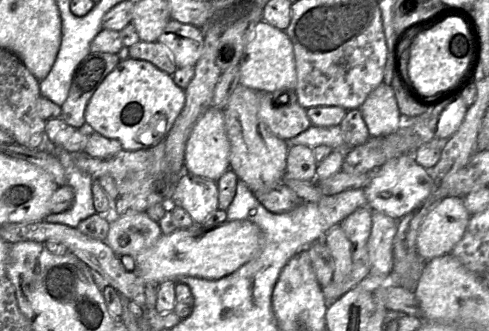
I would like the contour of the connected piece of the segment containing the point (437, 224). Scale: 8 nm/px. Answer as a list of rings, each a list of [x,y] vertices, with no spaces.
[[[445,197],[439,201],[423,219],[417,236],[418,254],[426,261],[443,256],[452,251],[462,239],[471,214],[464,205],[463,197]]]

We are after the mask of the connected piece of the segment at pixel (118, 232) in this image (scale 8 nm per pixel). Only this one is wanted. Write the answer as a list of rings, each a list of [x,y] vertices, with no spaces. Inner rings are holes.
[[[128,211],[109,222],[104,242],[119,255],[137,257],[162,235],[159,225],[146,212]]]

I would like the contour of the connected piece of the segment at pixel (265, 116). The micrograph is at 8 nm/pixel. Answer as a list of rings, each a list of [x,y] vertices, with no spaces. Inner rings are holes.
[[[259,92],[259,102],[260,120],[279,138],[291,139],[312,126],[307,109],[298,102],[276,106],[268,92]]]

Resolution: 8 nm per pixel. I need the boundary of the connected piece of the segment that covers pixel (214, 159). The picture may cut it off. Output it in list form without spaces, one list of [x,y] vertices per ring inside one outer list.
[[[208,107],[192,128],[184,172],[218,181],[230,169],[230,143],[222,109]]]

